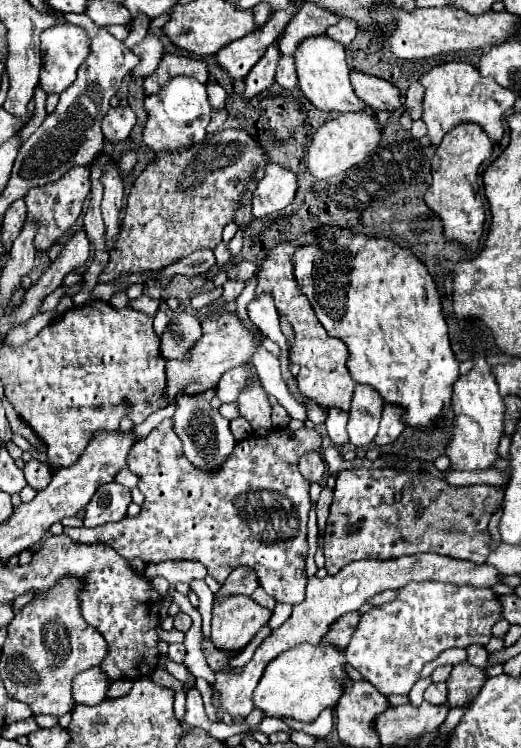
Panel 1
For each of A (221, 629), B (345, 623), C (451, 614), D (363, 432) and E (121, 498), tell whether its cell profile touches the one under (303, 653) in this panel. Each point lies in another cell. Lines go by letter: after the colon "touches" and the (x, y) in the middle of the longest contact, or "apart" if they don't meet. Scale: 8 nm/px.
A: apart
B: touches (333, 645)
C: touches (345, 658)
D: apart
E: apart

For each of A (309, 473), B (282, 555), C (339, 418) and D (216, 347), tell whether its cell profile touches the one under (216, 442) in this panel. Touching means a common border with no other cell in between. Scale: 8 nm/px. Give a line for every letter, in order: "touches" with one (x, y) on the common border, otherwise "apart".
A: apart
B: touches (189, 459)
C: apart
D: touches (184, 396)

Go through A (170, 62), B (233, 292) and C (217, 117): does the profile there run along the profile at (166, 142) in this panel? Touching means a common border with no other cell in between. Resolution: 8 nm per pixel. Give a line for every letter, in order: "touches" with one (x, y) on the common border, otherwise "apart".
A: touches (176, 77)
B: apart
C: touches (208, 123)

